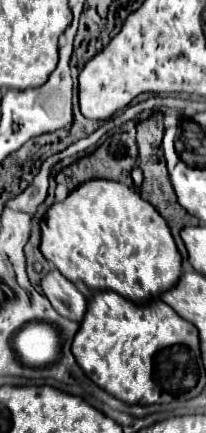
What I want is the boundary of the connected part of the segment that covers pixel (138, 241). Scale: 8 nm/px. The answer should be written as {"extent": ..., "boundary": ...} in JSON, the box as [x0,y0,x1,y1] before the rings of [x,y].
{"extent":[40,180,182,304],"boundary":[[[90,180],[68,194],[64,202],[56,202],[42,220],[40,250],[66,278],[84,282],[90,290],[112,290],[136,304],[148,304],[170,290],[182,276],[182,256],[170,234],[166,220],[154,206],[140,198],[134,188],[114,180]]]}

